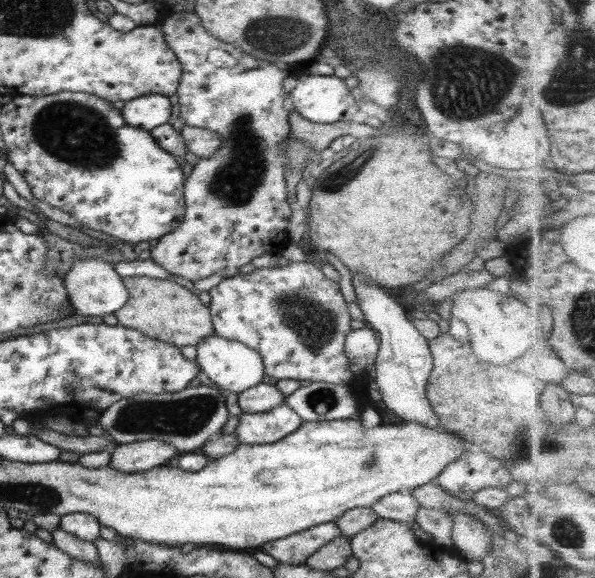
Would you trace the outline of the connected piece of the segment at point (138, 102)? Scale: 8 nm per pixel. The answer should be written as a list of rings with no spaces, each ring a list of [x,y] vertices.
[[[147,94],[126,101],[120,112],[127,125],[149,132],[168,122],[170,109],[168,96]]]

